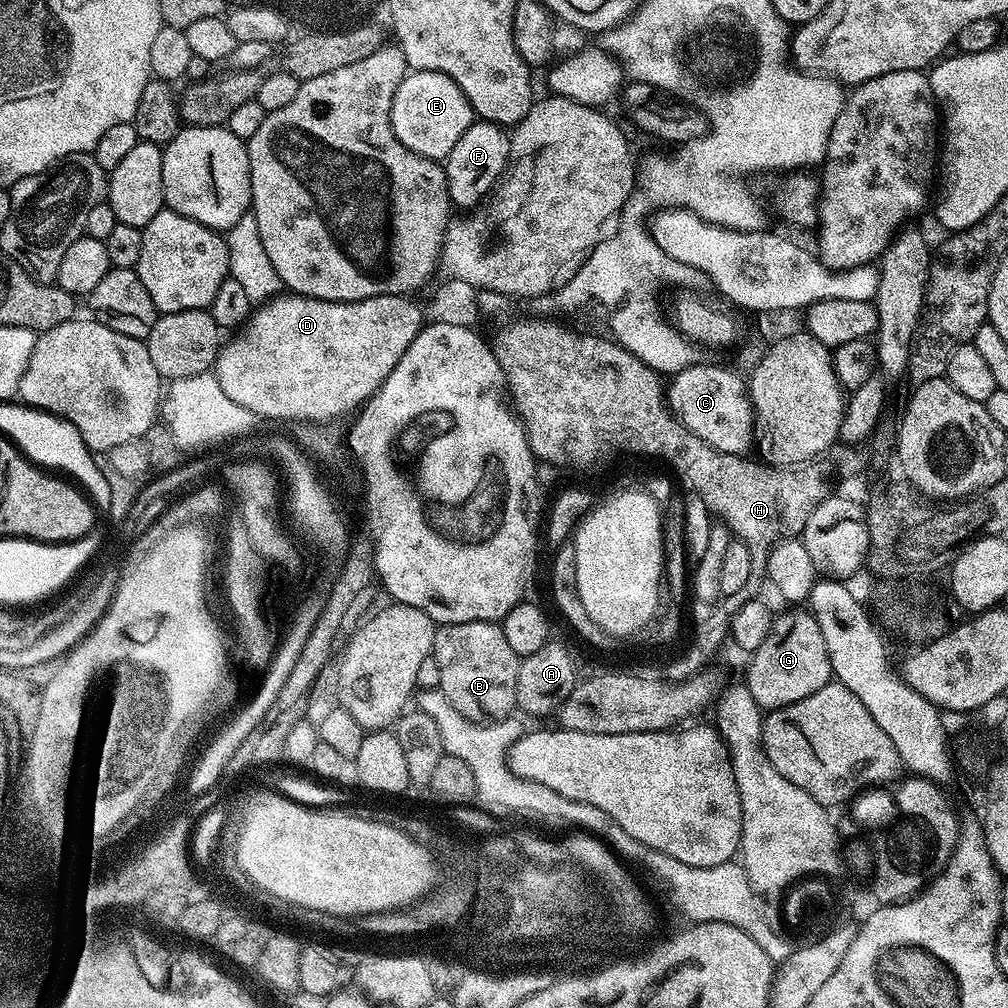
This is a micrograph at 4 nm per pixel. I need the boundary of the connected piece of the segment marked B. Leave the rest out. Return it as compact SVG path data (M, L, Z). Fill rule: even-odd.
M479 620L437 627L432 650L440 671L439 691L450 698L450 706L454 706L458 714L485 726L507 721L513 715L521 657L516 656L510 642L506 642L499 623Z

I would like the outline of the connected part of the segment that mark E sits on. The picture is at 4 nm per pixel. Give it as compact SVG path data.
M409 71L398 86L392 103L392 129L410 150L437 162L448 159L450 150L474 123L474 113L464 91L441 72Z

